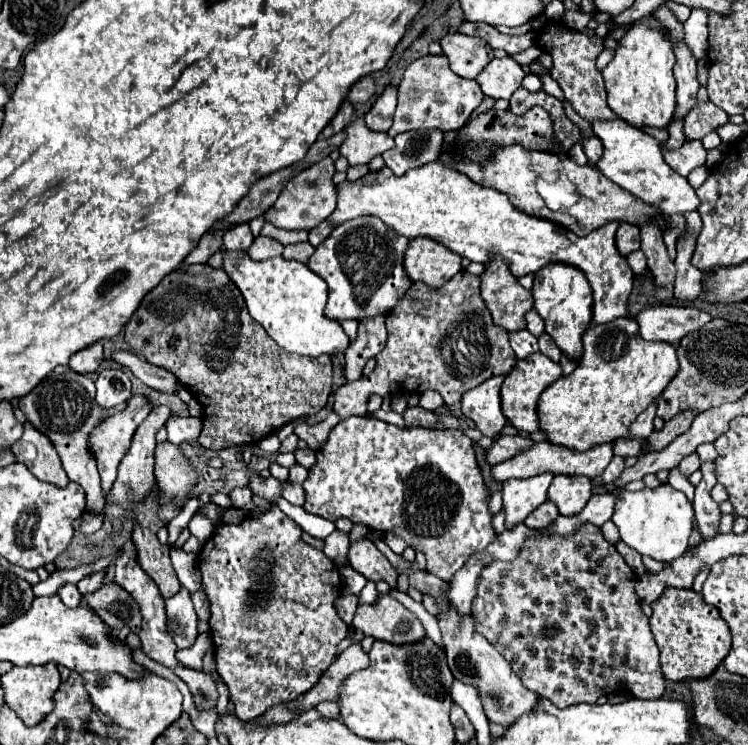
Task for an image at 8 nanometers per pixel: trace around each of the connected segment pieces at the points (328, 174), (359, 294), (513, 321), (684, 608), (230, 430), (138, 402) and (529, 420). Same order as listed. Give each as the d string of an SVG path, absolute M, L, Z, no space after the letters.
M325 157L313 167L307 167L299 175L295 175L281 191L279 199L273 203L273 207L265 213L265 221L273 223L279 229L305 229L311 231L321 221L325 221L333 209L337 207L337 191L331 181L335 175L335 165L331 157Z
M355 217L333 229L333 233L315 249L309 269L329 285L325 317L335 321L363 321L389 313L411 287L403 269L403 253L409 239L393 233L379 217Z
M493 257L481 275L481 297L491 311L493 323L507 331L525 329L525 313L533 309L531 291L523 289L509 273L509 261Z
M667 587L651 607L653 615L649 625L661 653L659 663L667 681L677 683L687 679L705 679L727 657L731 649L729 627L719 611L701 599L701 593L695 593L693 589Z
M191 265L187 269L173 271L153 291L149 291L131 321L125 325L125 343L151 365L173 373L177 381L189 389L193 397L197 397L205 415L203 431L197 441L201 447L213 451L253 445L261 437L277 433L283 425L299 417L313 417L327 405L333 391L331 357L301 357L277 347L265 329L249 317L241 291L233 285L225 271L211 269L209 265Z
M133 395L129 401L127 401L127 407L105 419L101 425L97 425L91 435L89 435L89 451L93 453L95 461L97 461L97 469L99 469L100 478L103 479L103 491L105 494L109 493L115 477L117 477L117 465L121 463L121 459L125 457L125 453L129 451L129 445L131 445L131 437L135 433L135 429L139 427L139 423L145 419L145 415L151 411L151 403L145 399L145 395Z
M533 353L525 359L519 359L515 363L515 369L505 375L505 381L501 385L501 409L507 421L525 433L539 431L537 425L537 397L543 393L543 389L551 383L555 383L561 377L561 367L553 363L549 357L543 357L541 353Z

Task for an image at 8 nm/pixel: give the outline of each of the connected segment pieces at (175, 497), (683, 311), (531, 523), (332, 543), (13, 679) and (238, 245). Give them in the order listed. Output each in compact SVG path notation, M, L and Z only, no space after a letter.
M163 441L155 449L155 477L159 489L163 491L159 517L171 521L179 515L179 503L191 493L199 475L177 445Z
M659 305L647 307L635 317L639 325L639 335L647 341L667 341L677 343L687 333L697 331L711 321L711 315L697 307L675 307Z
M545 501L543 505L539 505L539 507L525 519L525 525L527 525L529 529L545 529L545 527L549 527L557 517L559 517L557 507L555 507L551 501Z
M331 533L327 539L325 539L325 547L323 551L327 553L327 557L337 565L337 567L343 567L347 565L347 551L349 551L349 537L345 533Z
M55 663L47 665L37 665L37 667L13 667L1 677L1 687L5 693L5 703L19 715L19 719L33 727L39 721L43 721L51 711L53 711L53 695L61 683L59 671Z
M247 223L237 225L223 235L223 245L227 251L247 251L251 243L253 243L253 235Z

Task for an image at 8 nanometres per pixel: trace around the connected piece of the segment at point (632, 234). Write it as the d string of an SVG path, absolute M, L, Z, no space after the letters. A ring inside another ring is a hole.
M621 223L617 229L617 235L615 235L615 245L621 255L629 255L629 253L637 251L641 247L639 245L639 229L635 225Z

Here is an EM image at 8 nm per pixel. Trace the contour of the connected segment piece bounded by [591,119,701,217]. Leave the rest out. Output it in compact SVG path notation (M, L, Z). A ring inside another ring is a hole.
M621 119L593 121L591 127L593 127L593 135L599 137L603 143L603 159L597 163L597 169L615 185L629 191L633 197L661 209L667 217L673 213L695 211L699 207L701 201L695 195L693 187L687 183L685 177L675 173L663 161L663 151L653 137L649 137L641 129L627 125Z

